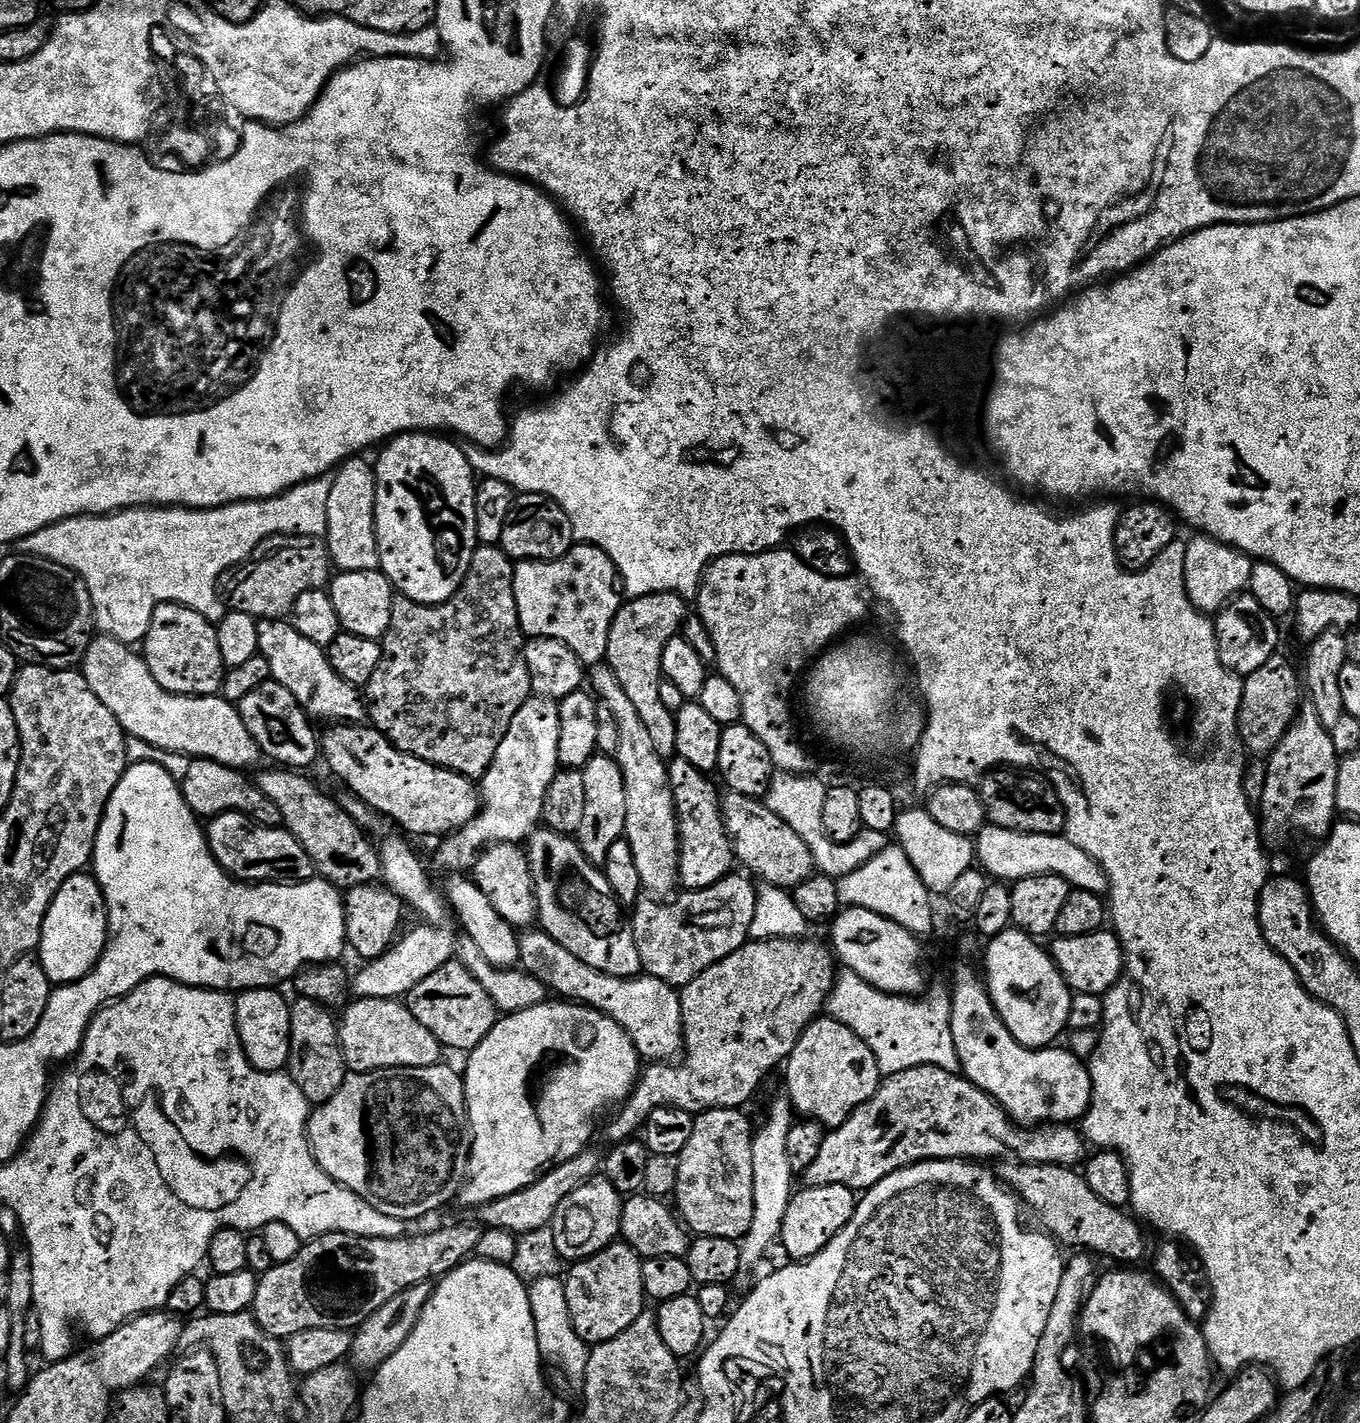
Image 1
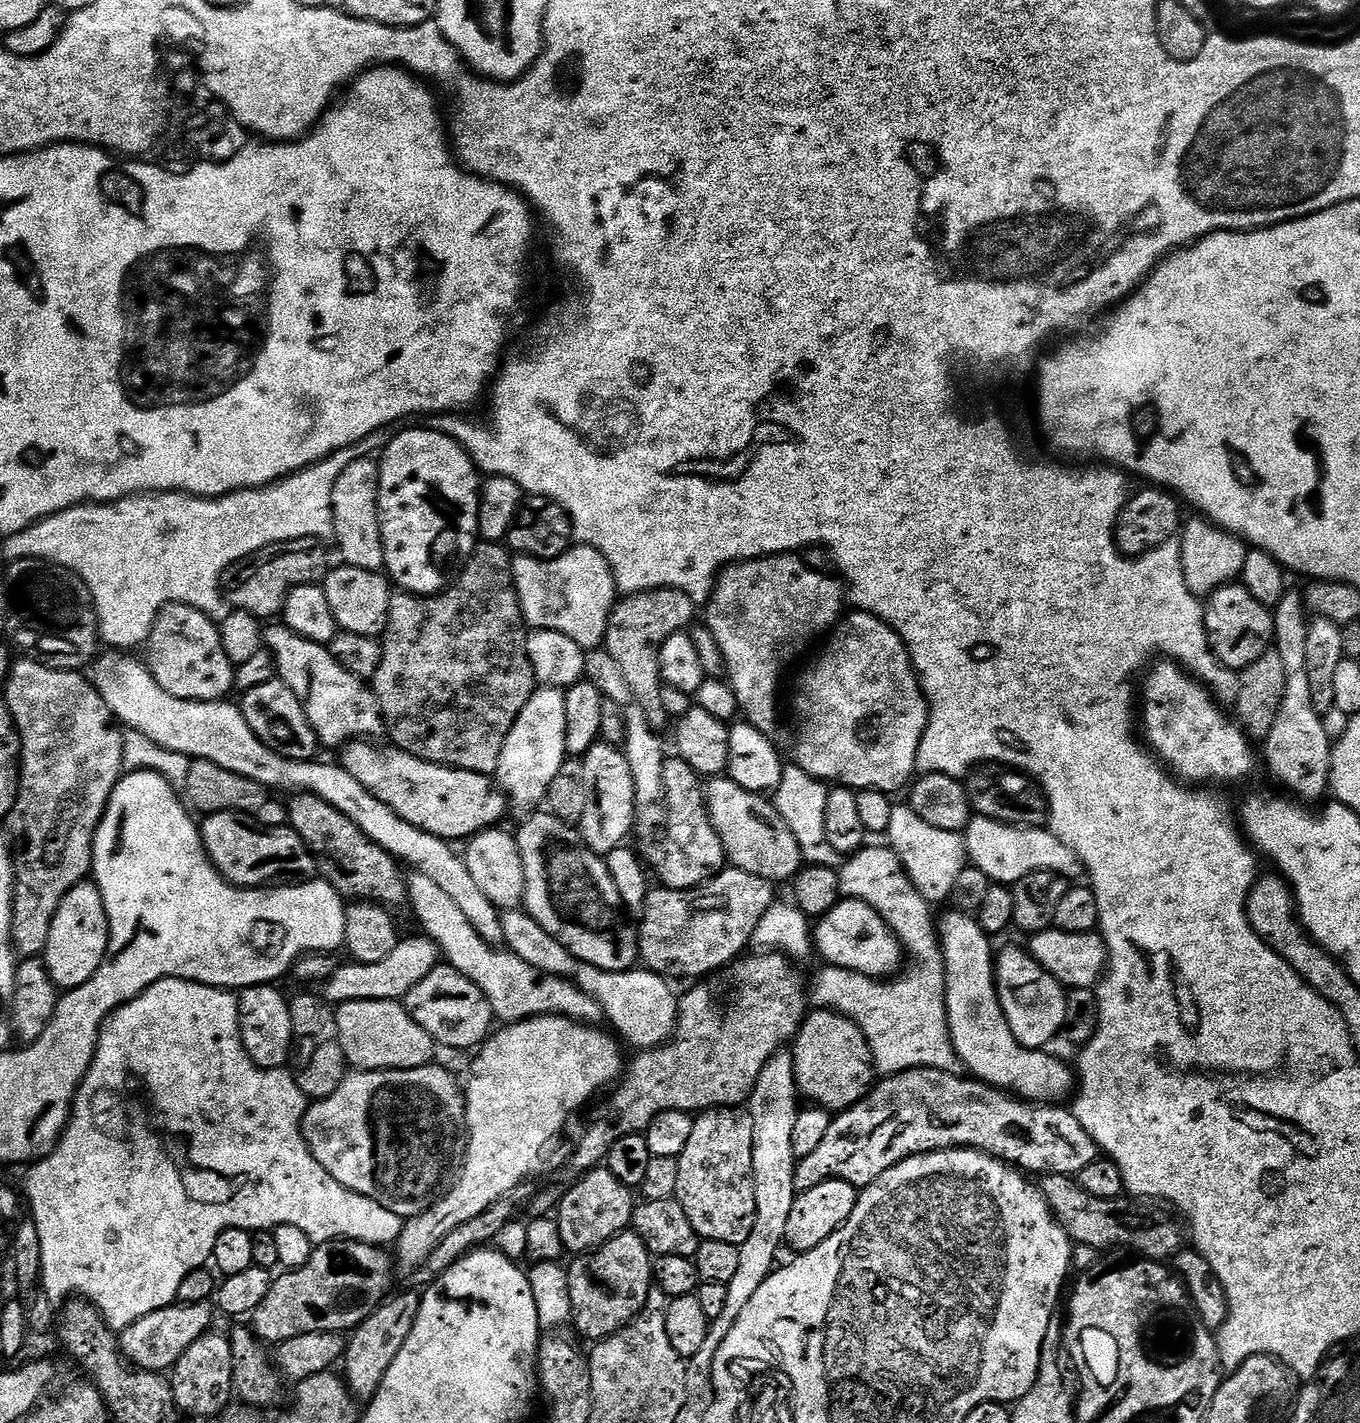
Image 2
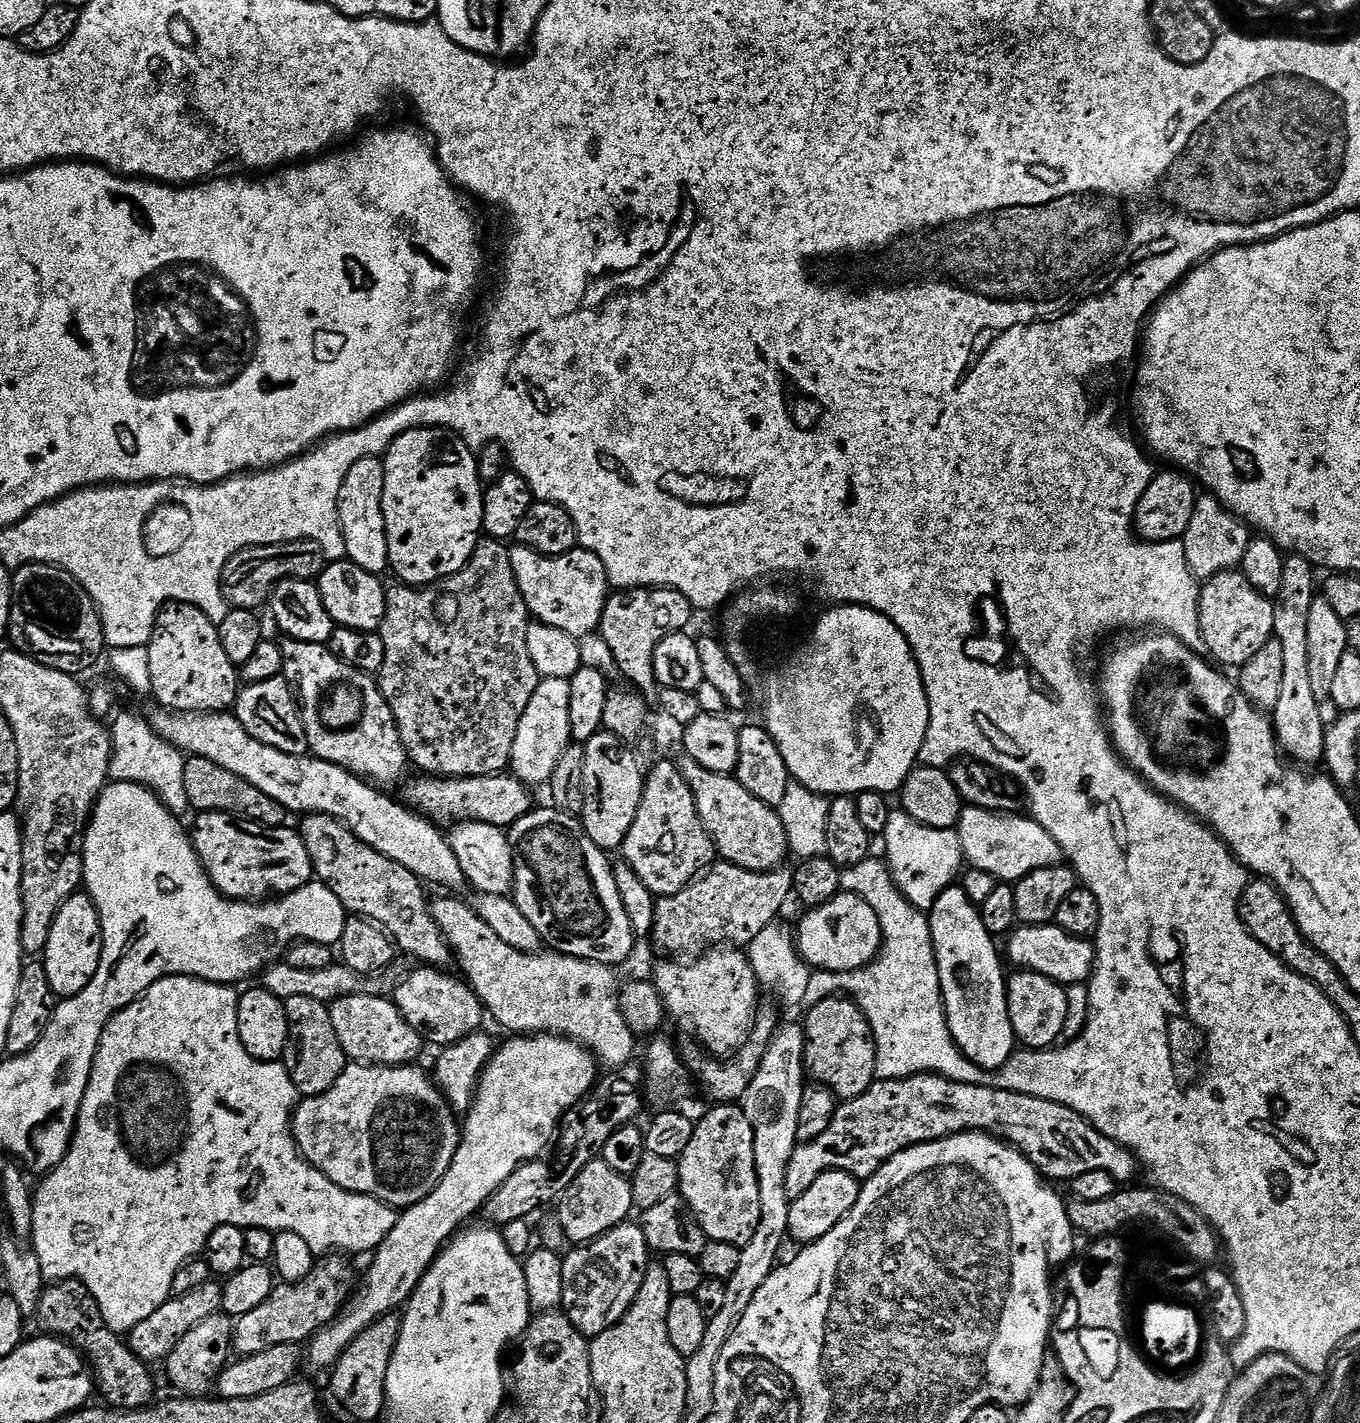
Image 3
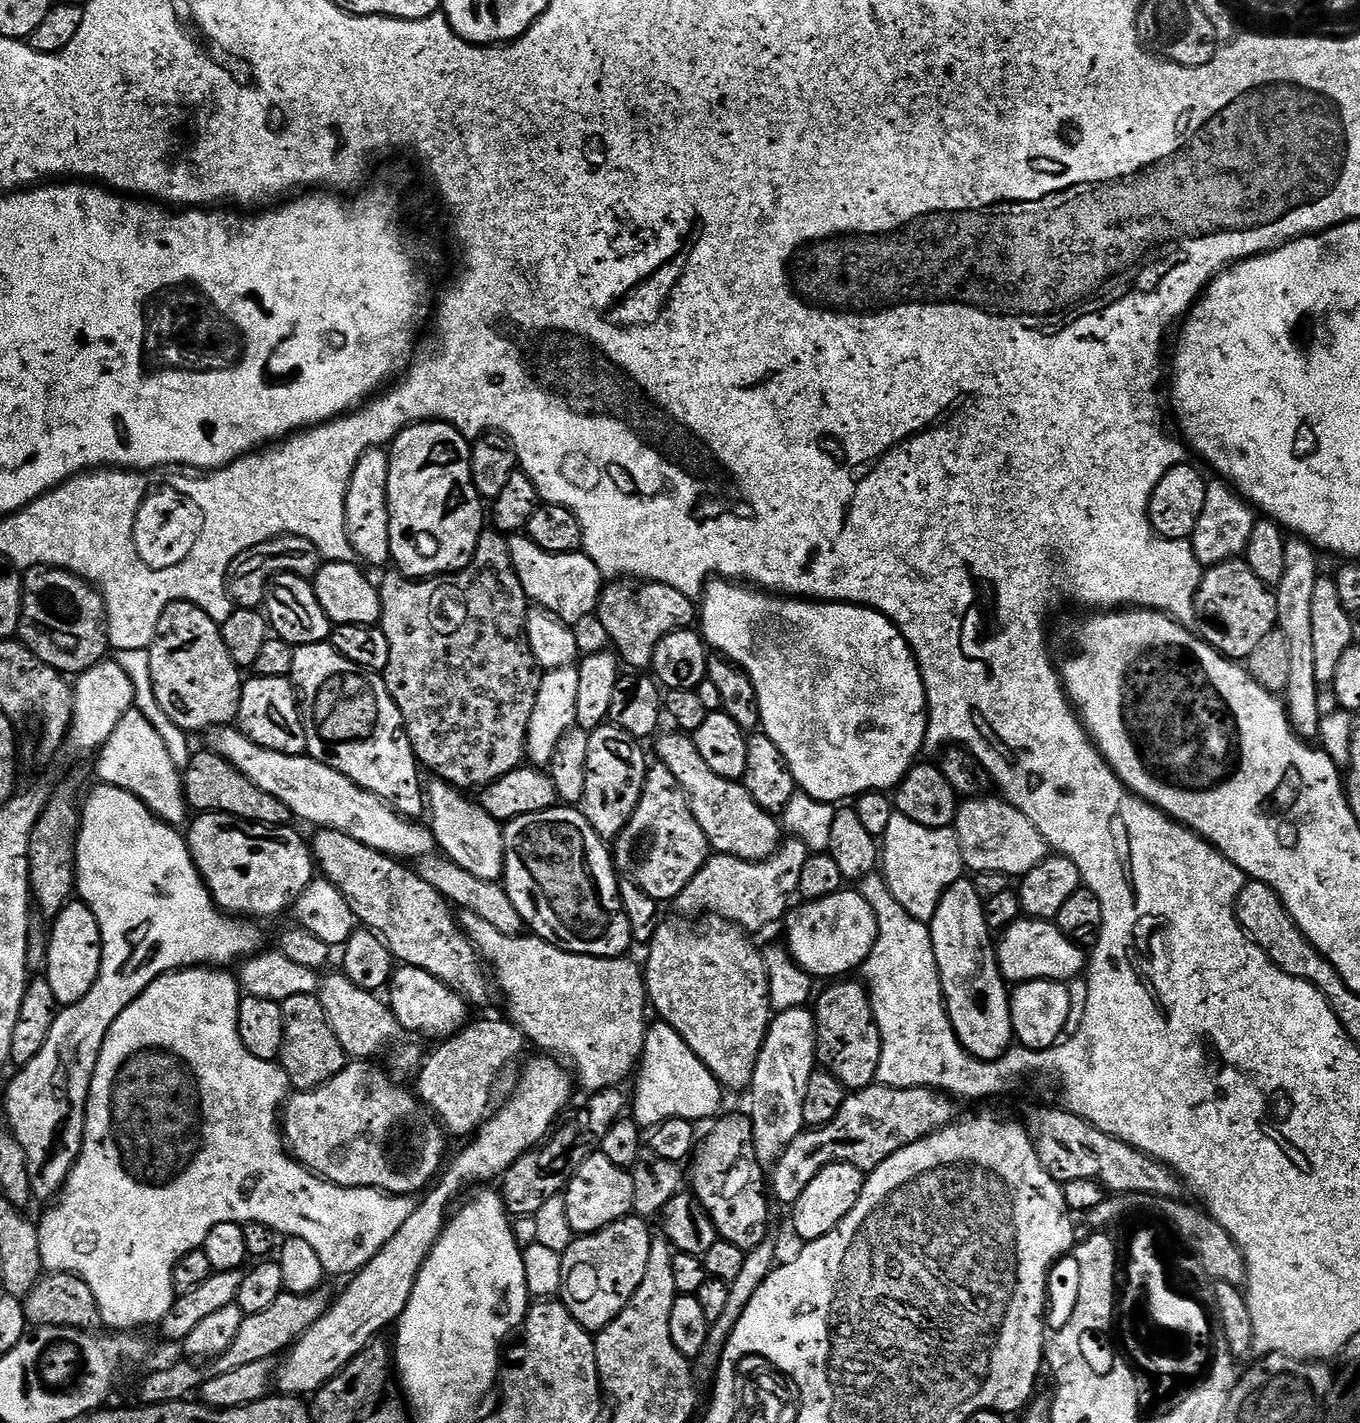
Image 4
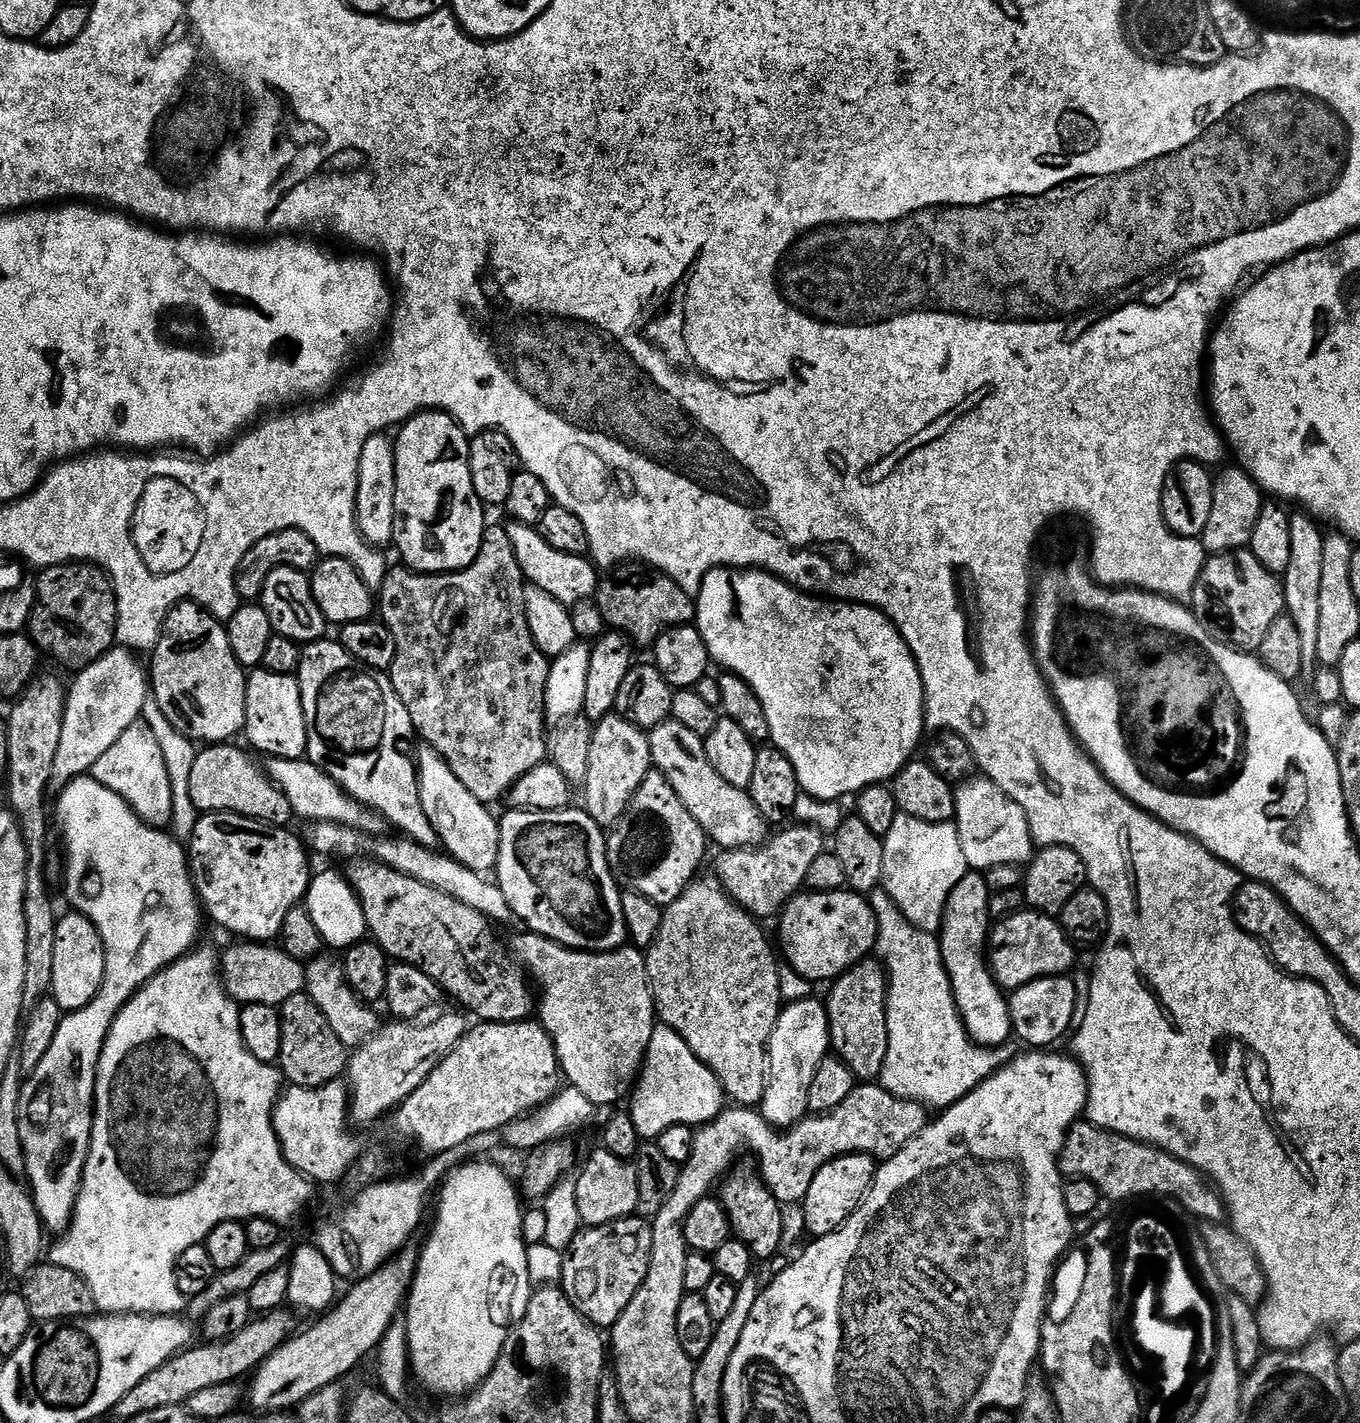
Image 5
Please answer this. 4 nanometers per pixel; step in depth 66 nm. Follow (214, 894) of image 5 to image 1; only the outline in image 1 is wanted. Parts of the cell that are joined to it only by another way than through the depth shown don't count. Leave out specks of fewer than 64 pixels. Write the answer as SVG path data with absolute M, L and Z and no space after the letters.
M223 812L221 816L211 817L209 824L212 825L207 825L206 835L208 845L212 847L214 858L229 876L237 880L245 882L299 882L313 879L317 875L314 862L308 851L302 846L302 842L298 842L298 838L294 838L294 834L283 826L267 828L265 824L258 824L240 812Z

